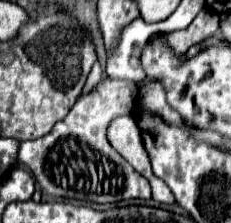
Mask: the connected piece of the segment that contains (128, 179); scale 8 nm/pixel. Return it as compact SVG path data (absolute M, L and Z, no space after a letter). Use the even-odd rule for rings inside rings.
M101 81L91 93L81 95L71 107L69 115L59 121L51 133L33 141L21 141L17 151L17 163L31 169L39 187L53 197L117 203L125 199L149 199L149 183L143 175L133 171L131 163L125 163L117 151L113 151L105 131L109 123L121 115L135 113L137 85L125 81Z

